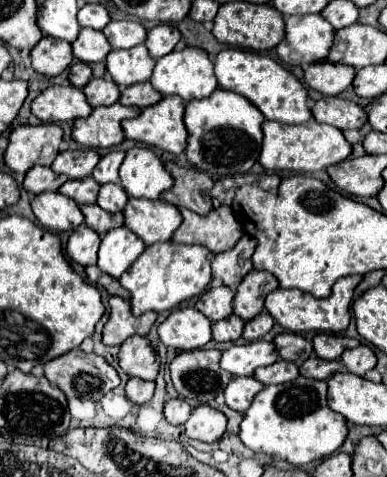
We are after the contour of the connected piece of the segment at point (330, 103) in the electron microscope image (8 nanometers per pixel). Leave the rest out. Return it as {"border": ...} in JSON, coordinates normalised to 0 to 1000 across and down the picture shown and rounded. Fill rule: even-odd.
{"border":[[[835,203],[804,233],[819,258],[845,258],[881,275],[933,270],[948,258],[948,237],[922,216],[881,203]]]}

